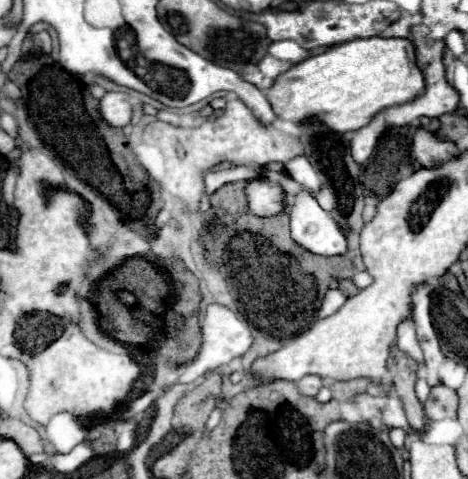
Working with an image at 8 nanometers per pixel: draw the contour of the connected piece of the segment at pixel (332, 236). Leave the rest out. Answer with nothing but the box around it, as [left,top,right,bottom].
[291,192,347,256]

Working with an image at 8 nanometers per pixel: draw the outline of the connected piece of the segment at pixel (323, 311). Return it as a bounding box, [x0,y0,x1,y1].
[319,288,347,318]

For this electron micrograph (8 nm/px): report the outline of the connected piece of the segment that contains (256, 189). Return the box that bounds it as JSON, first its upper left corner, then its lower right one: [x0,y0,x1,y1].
[245,178,291,218]

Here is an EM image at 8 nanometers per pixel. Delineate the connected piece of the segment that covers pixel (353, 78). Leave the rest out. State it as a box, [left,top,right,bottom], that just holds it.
[265,36,423,134]

